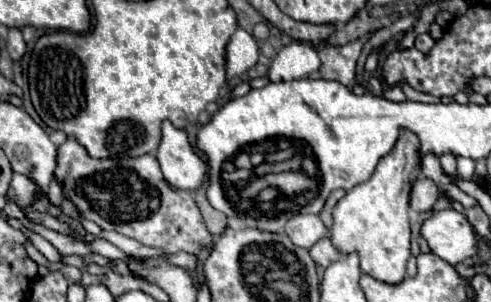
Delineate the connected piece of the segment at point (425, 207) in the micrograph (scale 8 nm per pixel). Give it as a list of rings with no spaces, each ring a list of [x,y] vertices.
[[[417,176],[415,182],[411,184],[411,194],[409,194],[409,204],[415,212],[429,212],[433,204],[437,202],[441,190],[425,176]]]

